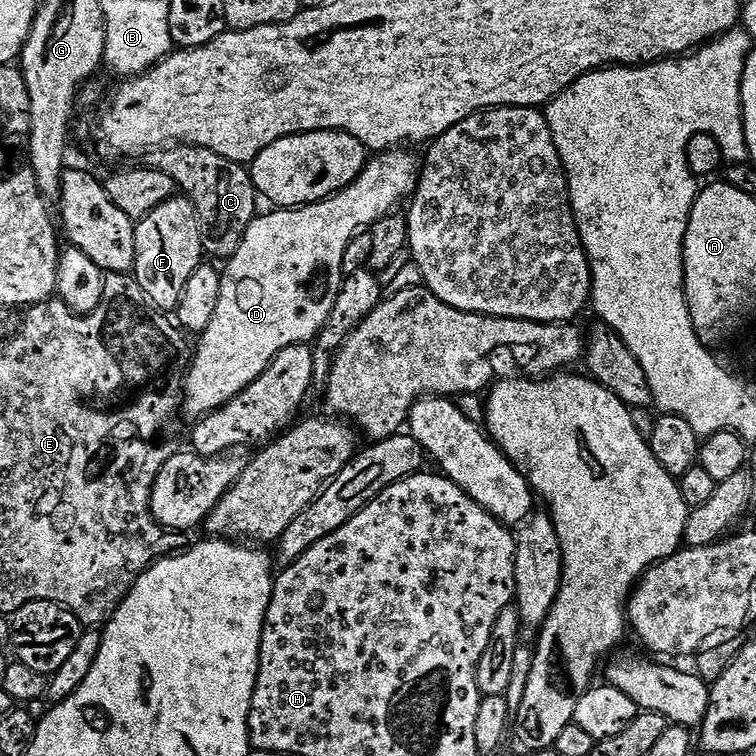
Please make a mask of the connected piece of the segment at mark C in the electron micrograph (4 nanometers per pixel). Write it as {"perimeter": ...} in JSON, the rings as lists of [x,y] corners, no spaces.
{"perimeter":[[[196,144],[165,146],[152,150],[146,156],[147,167],[162,170],[174,178],[177,189],[187,196],[200,219],[200,233],[205,253],[238,250],[246,230],[258,215],[258,193],[252,181],[251,171],[245,165],[230,158],[222,158],[213,148],[199,148]]]}

